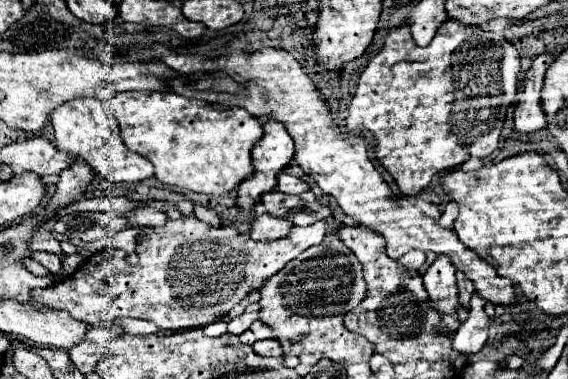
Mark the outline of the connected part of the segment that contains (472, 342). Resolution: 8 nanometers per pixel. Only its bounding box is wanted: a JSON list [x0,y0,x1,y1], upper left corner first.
[453,293,489,353]

